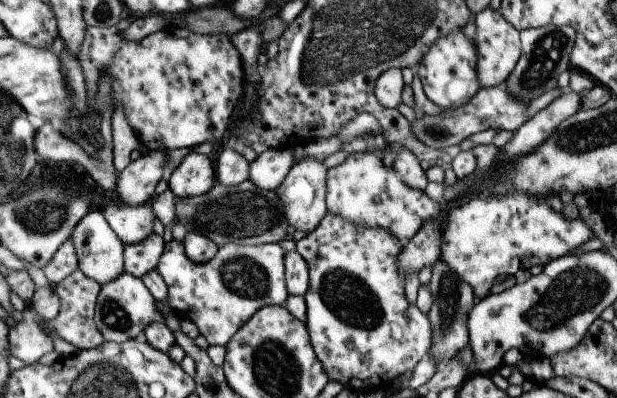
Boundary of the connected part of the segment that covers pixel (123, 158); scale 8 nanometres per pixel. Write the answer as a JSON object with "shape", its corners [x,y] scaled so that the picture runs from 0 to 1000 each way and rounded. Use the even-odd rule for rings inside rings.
{"shape":[[[185,269],[178,299],[182,417],[188,435],[211,407],[211,384],[224,367],[224,349],[198,286],[198,269]]]}

